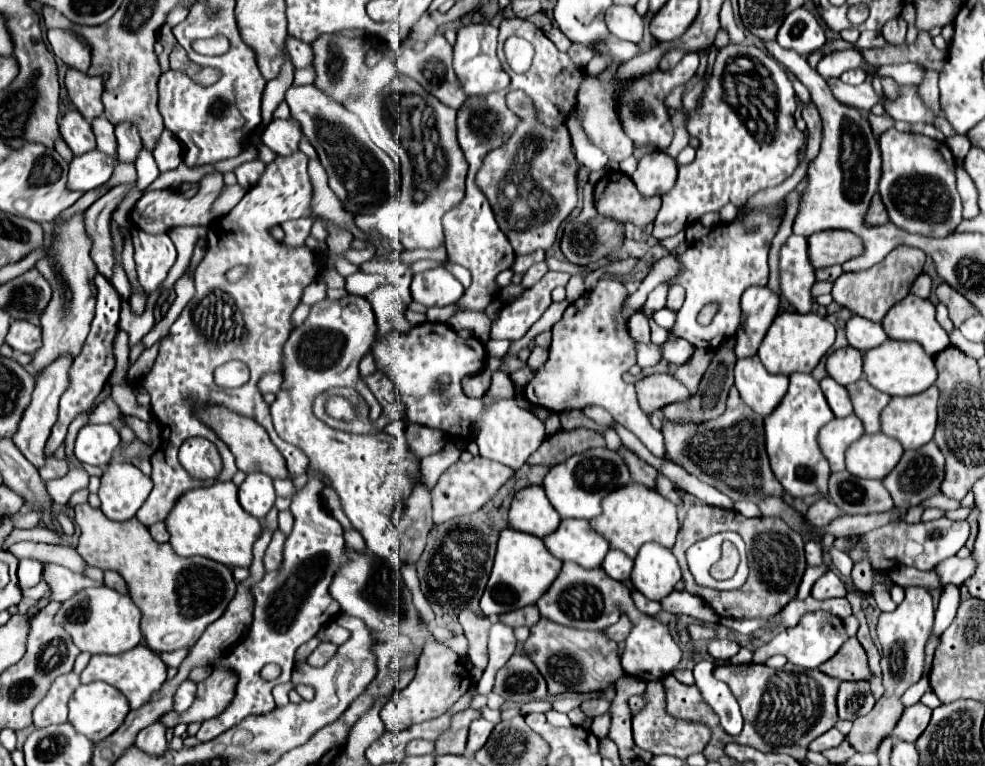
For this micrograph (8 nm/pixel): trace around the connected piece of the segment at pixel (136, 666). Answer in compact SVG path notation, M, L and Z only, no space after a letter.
M139 644L135 648L131 648L125 654L119 656L91 656L87 668L81 672L81 684L89 684L95 680L107 682L109 686L117 688L127 700L131 708L139 708L143 706L153 692L157 692L161 688L161 684L167 678L167 666L165 662L159 658L157 652L149 650L145 644Z

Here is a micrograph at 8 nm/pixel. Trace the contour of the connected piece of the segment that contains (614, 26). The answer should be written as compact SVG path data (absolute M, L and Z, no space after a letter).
M611 6L605 12L605 24L609 32L621 40L641 42L643 38L643 18L633 6Z

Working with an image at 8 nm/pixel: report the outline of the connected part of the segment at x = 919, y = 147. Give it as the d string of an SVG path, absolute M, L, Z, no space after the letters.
M885 130L879 136L883 154L883 176L879 192L895 226L923 236L945 238L961 222L961 198L955 186L955 156L945 146L923 134Z

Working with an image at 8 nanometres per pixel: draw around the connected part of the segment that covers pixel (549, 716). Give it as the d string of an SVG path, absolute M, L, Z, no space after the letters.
M550 710L545 714L547 721L557 727L569 727L571 726L571 721L567 714L557 712L555 710Z

